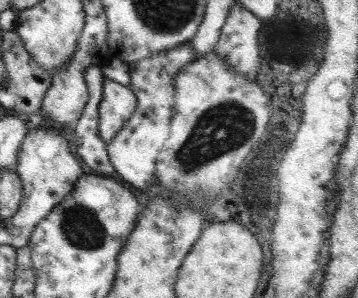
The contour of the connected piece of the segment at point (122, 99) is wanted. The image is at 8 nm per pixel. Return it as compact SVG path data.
M104 76L102 100L99 106L99 130L104 141L110 142L125 126L136 109L136 98L130 86Z

